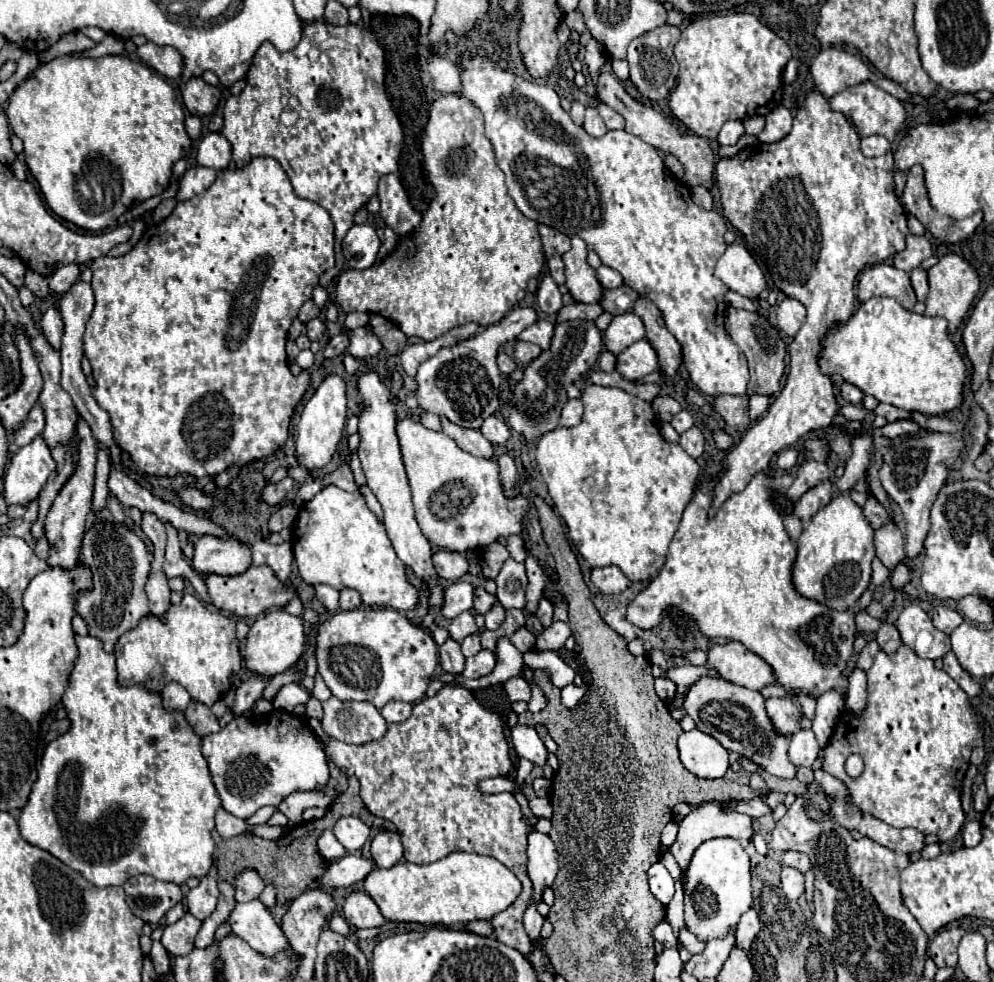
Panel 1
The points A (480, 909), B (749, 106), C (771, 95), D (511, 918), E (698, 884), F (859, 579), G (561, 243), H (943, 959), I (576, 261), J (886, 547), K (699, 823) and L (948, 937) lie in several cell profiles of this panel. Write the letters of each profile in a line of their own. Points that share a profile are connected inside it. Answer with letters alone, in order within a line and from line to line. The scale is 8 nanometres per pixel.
A
B C
D
E
F
G
H L
I
J
K

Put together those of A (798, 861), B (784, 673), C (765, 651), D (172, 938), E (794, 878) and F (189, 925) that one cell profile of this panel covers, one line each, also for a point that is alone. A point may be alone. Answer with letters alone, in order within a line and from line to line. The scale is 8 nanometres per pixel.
A
B C
D F
E

